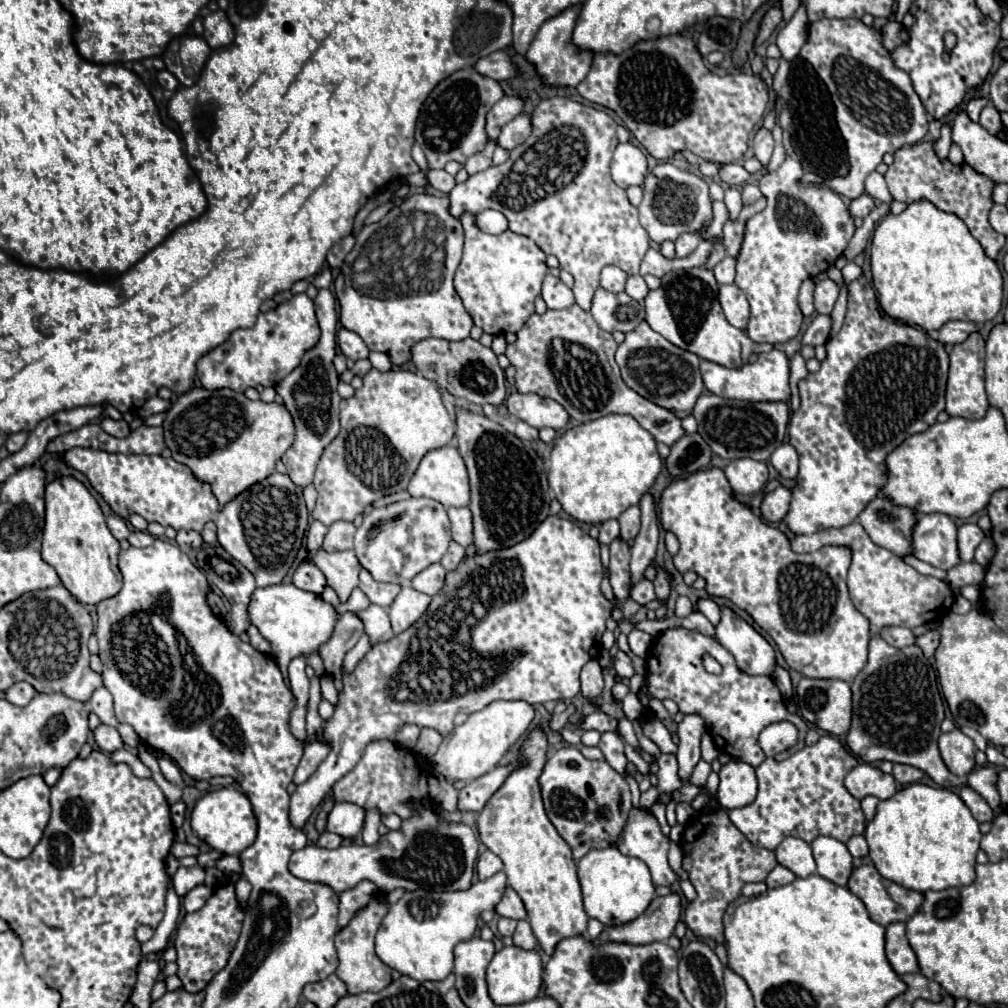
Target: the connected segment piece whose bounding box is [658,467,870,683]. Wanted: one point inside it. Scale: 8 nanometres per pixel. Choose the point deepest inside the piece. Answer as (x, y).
(801, 600)

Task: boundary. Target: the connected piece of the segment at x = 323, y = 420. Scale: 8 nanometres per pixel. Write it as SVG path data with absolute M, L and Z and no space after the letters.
M320 289L318 297L314 299L314 305L316 305L316 317L320 325L320 339L312 349L304 353L300 365L288 377L284 377L284 381L276 385L276 393L284 399L284 405L292 413L292 419L296 425L296 439L292 447L284 453L282 463L288 467L288 477L292 479L292 483L302 489L312 483L322 451L340 431L338 405L342 397L336 391L338 373L332 365L332 359L336 355L336 321L338 321L336 301L328 289Z

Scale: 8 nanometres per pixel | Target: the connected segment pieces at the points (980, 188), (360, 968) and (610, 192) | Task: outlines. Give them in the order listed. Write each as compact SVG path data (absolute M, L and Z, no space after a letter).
M920 141L910 147L900 147L894 153L894 163L886 171L886 183L896 201L912 203L918 199L932 201L938 209L944 209L948 213L956 213L970 229L970 233L982 243L988 257L996 259L998 251L1004 247L1006 237L996 233L992 225L988 223L988 213L994 207L992 201L992 189L994 181L990 181L986 175L974 171L970 165L952 165L948 159L940 159L934 151L936 141Z
M380 891L370 899L370 903L354 915L354 919L342 927L336 933L336 949L340 955L340 965L338 965L338 977L348 985L348 993L362 993L362 991L380 991L392 983L392 969L378 959L374 953L374 937L380 927L382 917L388 913L390 903L386 901L386 895Z
M550 97L536 105L532 113L532 127L534 129L526 143L512 149L508 161L504 161L502 165L492 165L482 173L470 175L466 183L458 183L450 191L450 213L454 217L460 217L464 211L480 213L484 209L500 209L510 221L510 231L534 239L544 253L558 257L560 269L572 273L574 277L572 291L576 303L584 311L590 311L592 293L600 285L602 267L616 265L628 275L638 275L640 261L650 247L650 237L646 229L638 223L638 209L630 205L626 191L620 189L610 177L610 161L618 145L618 125L608 113L600 109L582 105L578 101L572 101L570 97Z

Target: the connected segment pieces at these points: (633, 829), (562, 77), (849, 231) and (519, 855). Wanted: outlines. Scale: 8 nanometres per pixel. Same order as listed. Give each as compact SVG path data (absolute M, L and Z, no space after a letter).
M632 807L614 847L624 855L642 859L652 873L654 885L670 887L678 879L668 865L670 839L662 833L656 817L648 809Z
M572 5L566 11L562 11L560 15L556 15L556 19L554 17L548 19L540 27L540 31L536 33L536 37L528 49L526 57L528 57L528 61L532 61L536 65L538 73L544 77L546 85L558 85L558 87L572 85L572 87L576 87L586 77L586 73L592 65L594 53L576 47L572 41L572 31L574 31L578 13L580 13L580 5Z
M790 157L776 171L762 175L758 187L768 197L768 205L746 223L736 285L748 297L752 315L746 333L756 343L778 345L798 335L804 319L796 303L800 285L834 265L856 231L838 193L800 183L800 177L802 165Z
M536 729L522 747L520 765L480 811L478 833L480 841L502 859L508 885L512 885L512 889L524 901L528 921L540 947L546 955L552 955L560 939L582 935L588 929L588 915L582 907L572 851L548 821L540 801L538 777L546 761L546 749L546 735Z

